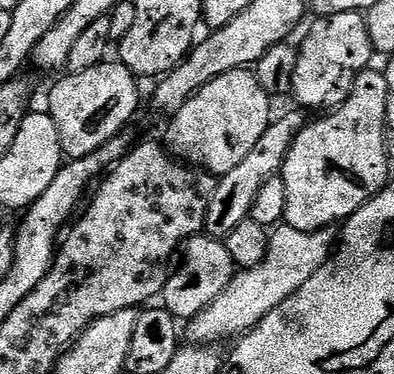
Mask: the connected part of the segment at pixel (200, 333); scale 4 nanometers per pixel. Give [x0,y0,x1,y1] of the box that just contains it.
[187,224,338,347]

